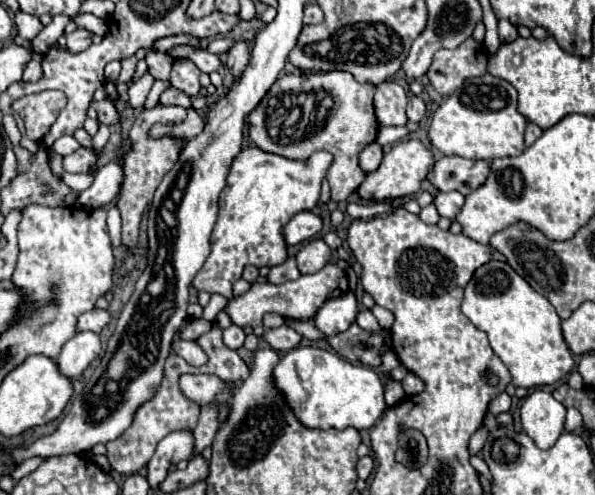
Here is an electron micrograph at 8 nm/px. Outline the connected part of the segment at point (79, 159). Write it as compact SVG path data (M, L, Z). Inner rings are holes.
M77 149L75 153L63 157L63 169L67 173L87 173L89 167L97 161L97 155L93 153L93 149Z

